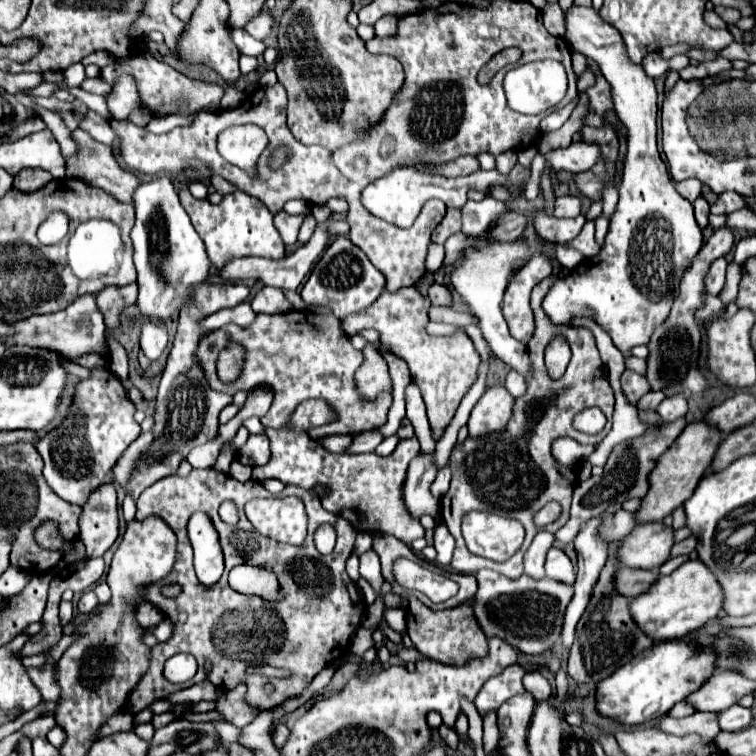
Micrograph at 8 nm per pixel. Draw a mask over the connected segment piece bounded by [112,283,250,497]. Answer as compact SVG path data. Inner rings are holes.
M204 283L198 287L198 291L194 291L194 303L190 303L190 307L186 307L186 311L182 311L178 317L178 333L168 355L168 367L160 379L154 413L156 425L150 433L140 433L140 437L122 453L116 467L112 469L114 479L124 487L126 493L138 497L146 487L150 487L150 483L156 483L166 475L174 475L180 461L186 459L192 447L216 437L218 415L226 405L232 403L232 395L214 391L196 359L198 343L206 337L200 321L220 309L240 305L248 301L248 297L250 287L244 283Z

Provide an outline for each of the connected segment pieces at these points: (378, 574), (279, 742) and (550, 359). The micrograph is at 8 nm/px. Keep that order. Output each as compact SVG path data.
M368 551L360 557L360 575L370 581L372 589L376 591L376 595L380 597L380 587L384 583L384 577L382 577L382 571L380 571L380 559L374 551Z
M278 722L278 724L274 725L270 730L271 738L278 750L282 749L282 747L285 745L289 734L289 729L281 722Z
M556 337L548 347L546 347L546 367L550 371L552 379L560 379L566 371L566 365L571 359L571 350L568 343L562 337Z

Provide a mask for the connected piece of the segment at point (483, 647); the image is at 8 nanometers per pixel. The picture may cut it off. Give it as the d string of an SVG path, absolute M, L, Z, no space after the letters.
M410 597L406 609L406 625L414 647L424 657L440 663L466 663L466 659L482 657L488 651L488 639L482 635L482 631L478 631L478 623L474 623L474 615L470 615L470 607L466 605L452 611L432 611L416 597Z

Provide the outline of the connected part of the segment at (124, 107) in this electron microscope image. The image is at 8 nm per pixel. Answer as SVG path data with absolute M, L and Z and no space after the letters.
M122 75L120 83L114 83L107 96L107 106L116 119L127 119L130 113L142 105L136 81L132 75Z

